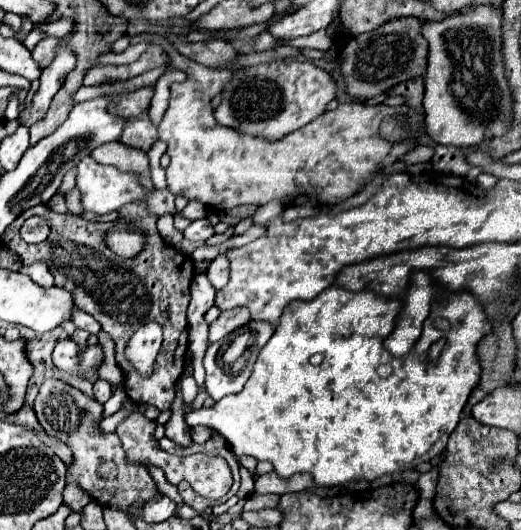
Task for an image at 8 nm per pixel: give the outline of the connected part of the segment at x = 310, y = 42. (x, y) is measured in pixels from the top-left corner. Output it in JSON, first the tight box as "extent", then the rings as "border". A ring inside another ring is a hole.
{"extent":[282,29,333,51],"border":[[[326,29],[319,30],[307,36],[301,36],[293,40],[287,40],[282,46],[291,46],[295,48],[311,48],[327,51],[333,44],[333,40],[329,37]]]}

